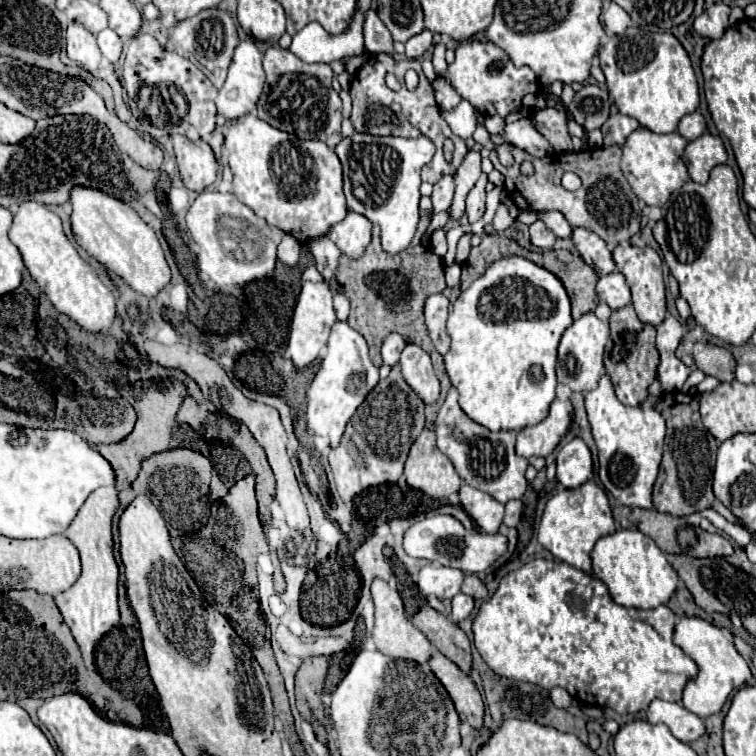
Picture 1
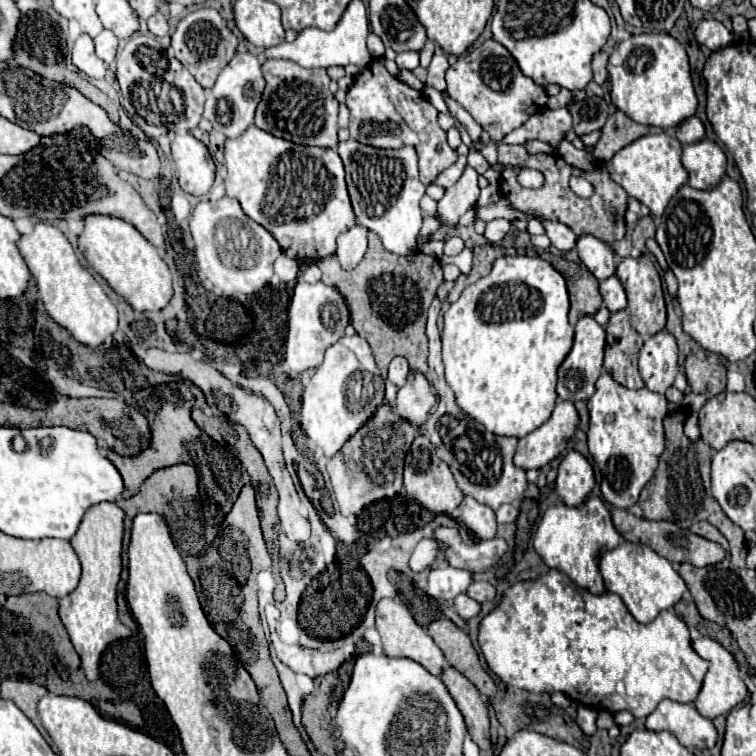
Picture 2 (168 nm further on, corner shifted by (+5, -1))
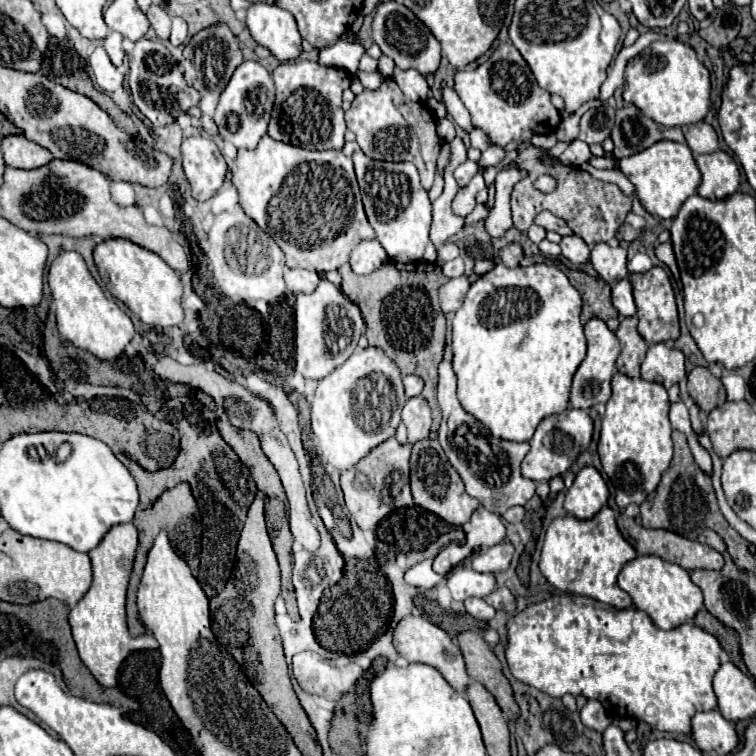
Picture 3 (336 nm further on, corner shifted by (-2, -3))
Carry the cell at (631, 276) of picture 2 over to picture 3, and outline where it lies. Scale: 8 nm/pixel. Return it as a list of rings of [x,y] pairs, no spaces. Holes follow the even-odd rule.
[[[654,266],[648,272],[630,274],[630,284],[632,284],[632,290],[634,290],[636,308],[638,308],[638,320],[640,320],[638,322],[638,332],[640,332],[640,336],[648,344],[676,340],[678,334],[680,334],[680,326],[678,326],[676,300],[674,300],[674,292],[672,292],[668,274],[660,266]]]

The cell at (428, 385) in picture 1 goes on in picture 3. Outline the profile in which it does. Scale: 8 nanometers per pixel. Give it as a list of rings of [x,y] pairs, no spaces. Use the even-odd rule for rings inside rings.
[[[422,396],[408,398],[404,404],[404,410],[402,410],[402,420],[408,428],[410,444],[428,438],[428,432],[432,426],[432,408],[430,408],[428,400],[424,400]]]

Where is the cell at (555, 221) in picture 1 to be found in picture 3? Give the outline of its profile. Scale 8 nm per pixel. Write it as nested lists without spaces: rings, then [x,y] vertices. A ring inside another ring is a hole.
[[[572,234],[572,236],[564,236],[560,240],[560,248],[562,248],[562,254],[572,262],[572,264],[582,264],[590,258],[590,248],[586,246],[586,242]]]

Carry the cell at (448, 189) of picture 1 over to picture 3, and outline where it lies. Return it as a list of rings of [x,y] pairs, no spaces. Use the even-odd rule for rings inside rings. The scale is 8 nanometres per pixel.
[[[467,159],[466,162],[462,162],[462,164],[454,170],[454,178],[456,178],[458,186],[464,186],[464,184],[468,184],[468,180],[470,180],[476,172],[478,172],[476,162],[472,162],[472,160]]]

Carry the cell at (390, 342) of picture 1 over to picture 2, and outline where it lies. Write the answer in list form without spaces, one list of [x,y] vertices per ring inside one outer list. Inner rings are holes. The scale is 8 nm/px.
[[[395,358],[389,366],[387,380],[393,382],[397,388],[401,388],[407,382],[407,374],[409,374],[409,364],[405,362],[405,358]]]

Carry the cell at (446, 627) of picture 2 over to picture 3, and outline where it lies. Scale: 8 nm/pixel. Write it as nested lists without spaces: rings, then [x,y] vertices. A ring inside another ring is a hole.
[[[468,630],[468,632],[460,632],[456,640],[464,654],[468,676],[484,684],[484,688],[496,698],[500,710],[506,714],[508,720],[516,720],[520,710],[512,698],[510,682],[504,678],[500,662],[494,656],[494,652],[488,648],[488,644],[484,642],[482,634]]]

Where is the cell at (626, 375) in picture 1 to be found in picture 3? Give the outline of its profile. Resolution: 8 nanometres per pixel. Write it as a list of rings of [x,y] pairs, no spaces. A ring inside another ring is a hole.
[[[636,316],[620,318],[620,326],[616,330],[616,336],[618,336],[620,346],[622,346],[622,352],[616,360],[616,368],[622,374],[632,376],[632,378],[640,378],[640,364],[642,364],[642,360],[646,356],[646,350],[648,350],[648,344],[638,334],[636,324],[638,324]]]

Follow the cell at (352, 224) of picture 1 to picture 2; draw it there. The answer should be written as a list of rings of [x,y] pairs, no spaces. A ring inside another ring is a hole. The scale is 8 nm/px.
[[[353,226],[353,230],[337,238],[337,258],[345,270],[353,270],[367,252],[367,230]]]

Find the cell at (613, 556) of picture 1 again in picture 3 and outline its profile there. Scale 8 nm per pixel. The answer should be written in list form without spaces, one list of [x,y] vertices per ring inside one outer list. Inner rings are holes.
[[[636,556],[628,564],[624,564],[618,574],[618,586],[628,592],[634,606],[644,610],[650,620],[662,630],[690,622],[702,608],[702,590],[690,580],[688,572],[678,564],[666,562],[658,556]]]

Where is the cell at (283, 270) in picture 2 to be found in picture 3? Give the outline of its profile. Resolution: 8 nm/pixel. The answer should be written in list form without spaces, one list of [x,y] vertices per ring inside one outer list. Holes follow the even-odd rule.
[[[288,268],[284,272],[284,280],[286,280],[288,290],[298,294],[298,292],[312,292],[318,286],[320,276],[316,272],[302,270],[302,268]]]

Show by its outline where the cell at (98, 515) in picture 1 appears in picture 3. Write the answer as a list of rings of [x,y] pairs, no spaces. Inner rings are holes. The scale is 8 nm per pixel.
[[[116,524],[116,528],[110,528],[104,534],[104,540],[100,540],[100,544],[92,552],[88,552],[94,572],[92,586],[84,594],[84,598],[70,610],[68,616],[72,636],[82,662],[92,672],[92,676],[106,688],[118,684],[118,668],[132,652],[158,648],[158,642],[154,640],[152,634],[130,636],[126,626],[124,602],[136,546],[138,546],[138,532],[134,524]]]

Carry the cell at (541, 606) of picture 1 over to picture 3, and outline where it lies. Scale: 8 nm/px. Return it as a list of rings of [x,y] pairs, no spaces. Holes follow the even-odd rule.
[[[564,592],[530,604],[512,616],[506,622],[506,636],[508,642],[504,654],[516,680],[556,698],[564,694],[582,694],[588,700],[598,700],[612,718],[634,718],[662,732],[688,734],[690,718],[696,712],[716,708],[712,676],[720,668],[722,648],[712,634],[690,622],[672,630],[660,630],[640,608],[630,606],[620,610],[586,596]]]

